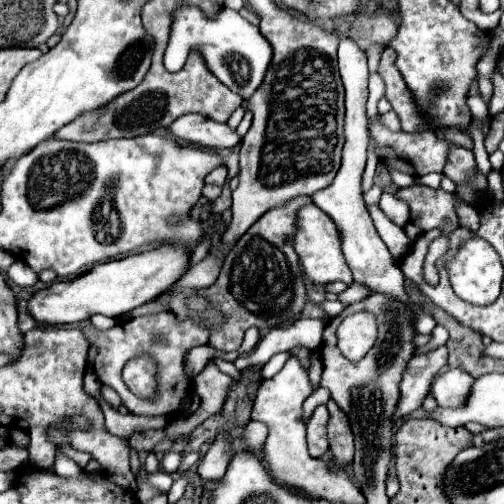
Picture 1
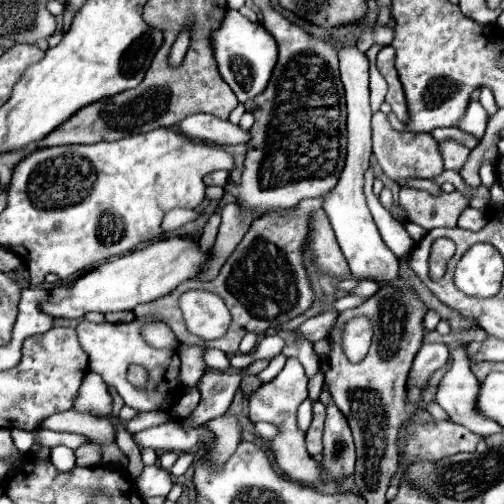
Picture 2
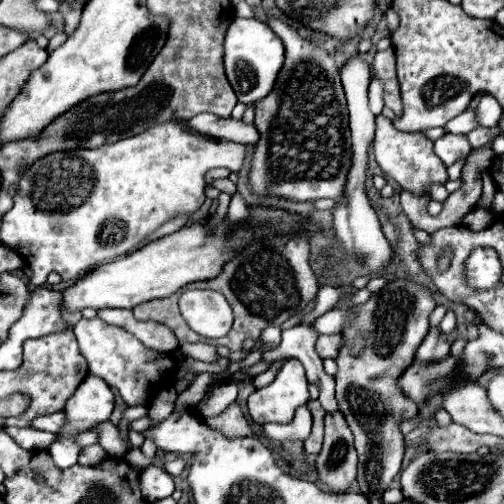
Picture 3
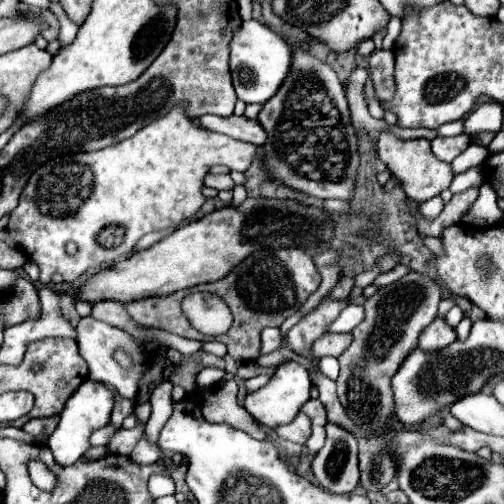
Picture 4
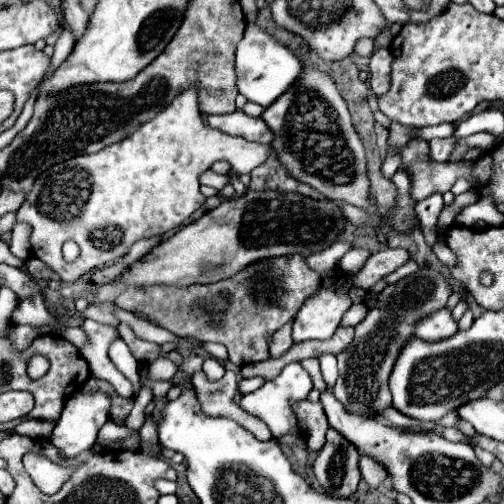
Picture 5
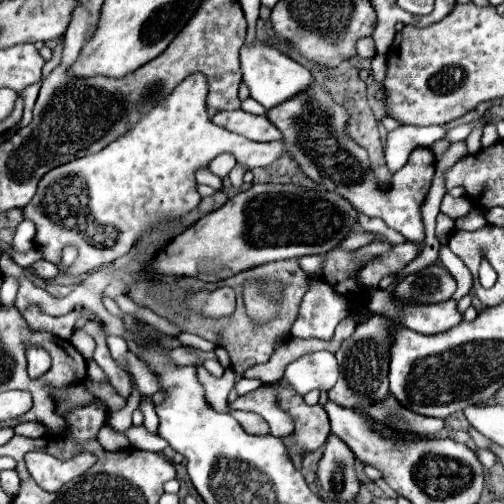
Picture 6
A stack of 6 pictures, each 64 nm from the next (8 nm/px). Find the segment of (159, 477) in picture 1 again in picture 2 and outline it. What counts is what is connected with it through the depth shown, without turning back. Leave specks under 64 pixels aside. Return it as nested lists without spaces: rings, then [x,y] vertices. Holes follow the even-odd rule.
[[[146,466],[144,472],[134,480],[134,484],[142,498],[150,498],[150,496],[168,496],[174,482],[172,474],[162,470],[160,466]]]

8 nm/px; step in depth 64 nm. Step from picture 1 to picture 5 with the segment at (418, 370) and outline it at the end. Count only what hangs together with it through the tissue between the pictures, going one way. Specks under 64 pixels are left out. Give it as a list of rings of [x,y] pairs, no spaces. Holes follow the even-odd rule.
[[[440,308],[434,314],[426,316],[424,320],[418,320],[414,334],[426,342],[438,342],[444,338],[450,338],[458,330],[456,320],[450,314],[450,308]]]

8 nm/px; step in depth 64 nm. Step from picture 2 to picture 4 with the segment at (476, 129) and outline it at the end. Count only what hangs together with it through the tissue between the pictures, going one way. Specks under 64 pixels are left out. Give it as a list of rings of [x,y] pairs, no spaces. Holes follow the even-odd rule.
[[[456,120],[456,122],[450,122],[450,124],[442,124],[436,128],[436,134],[438,136],[456,136],[462,132],[462,120]]]

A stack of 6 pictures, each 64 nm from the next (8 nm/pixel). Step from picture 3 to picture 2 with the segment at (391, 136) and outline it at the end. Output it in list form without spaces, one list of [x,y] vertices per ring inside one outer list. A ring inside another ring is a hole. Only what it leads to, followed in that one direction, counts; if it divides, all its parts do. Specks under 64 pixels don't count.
[[[376,112],[372,116],[372,140],[374,140],[374,156],[380,168],[394,182],[414,180],[414,178],[436,178],[444,172],[442,156],[438,154],[438,142],[430,134],[398,132],[388,124],[388,118],[382,112]]]

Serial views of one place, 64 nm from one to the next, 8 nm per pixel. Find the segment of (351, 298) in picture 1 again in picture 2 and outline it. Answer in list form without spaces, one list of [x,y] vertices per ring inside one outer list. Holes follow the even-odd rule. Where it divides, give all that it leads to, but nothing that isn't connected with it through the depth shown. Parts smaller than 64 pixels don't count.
[[[360,280],[358,288],[352,290],[352,294],[358,294],[358,296],[364,296],[364,298],[370,298],[372,294],[376,294],[380,288],[380,284],[372,282],[372,280]]]

